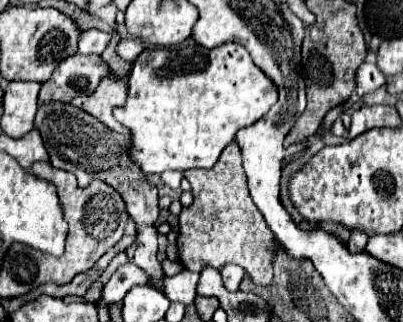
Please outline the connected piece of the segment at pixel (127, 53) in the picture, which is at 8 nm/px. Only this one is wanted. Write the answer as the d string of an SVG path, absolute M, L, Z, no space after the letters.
M121 39L121 43L117 45L117 53L125 61L135 61L143 51L145 51L145 45L137 39Z

